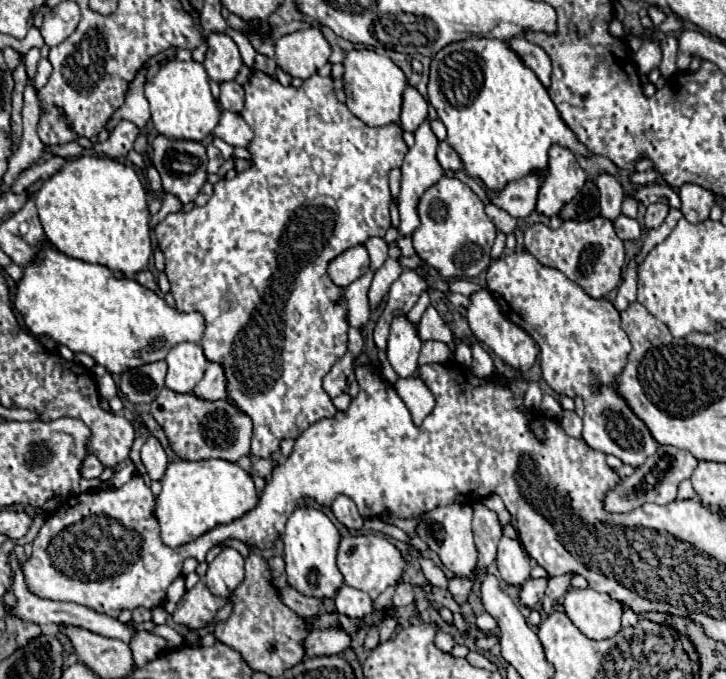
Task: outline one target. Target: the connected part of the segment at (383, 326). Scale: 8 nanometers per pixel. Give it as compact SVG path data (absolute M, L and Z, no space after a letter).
M404 270L398 280L392 282L390 292L388 292L388 302L376 322L374 328L374 344L378 350L386 350L386 338L390 332L390 324L396 316L404 316L410 312L410 308L418 302L420 294L428 290L426 280L414 272L414 270Z

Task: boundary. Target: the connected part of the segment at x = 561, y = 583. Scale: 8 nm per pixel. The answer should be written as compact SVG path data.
M568 573L549 579L542 601L542 610L544 610L547 615L552 613L553 605L557 602L556 600L564 596L567 592L573 575L573 573Z

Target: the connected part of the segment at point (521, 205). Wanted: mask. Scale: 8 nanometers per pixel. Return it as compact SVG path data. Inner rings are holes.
M528 174L520 180L514 180L510 182L502 192L498 194L492 194L480 180L478 184L488 192L490 200L506 210L510 216L514 218L526 218L534 208L536 208L536 196L538 196L538 190L542 186L542 174Z

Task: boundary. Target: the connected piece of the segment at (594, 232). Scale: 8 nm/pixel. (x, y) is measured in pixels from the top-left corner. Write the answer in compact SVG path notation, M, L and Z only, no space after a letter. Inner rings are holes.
M602 216L586 222L566 220L558 230L552 230L544 224L532 224L524 232L524 250L530 252L542 266L560 270L592 298L604 298L620 284L622 266L626 262L622 240L616 236L612 222Z

